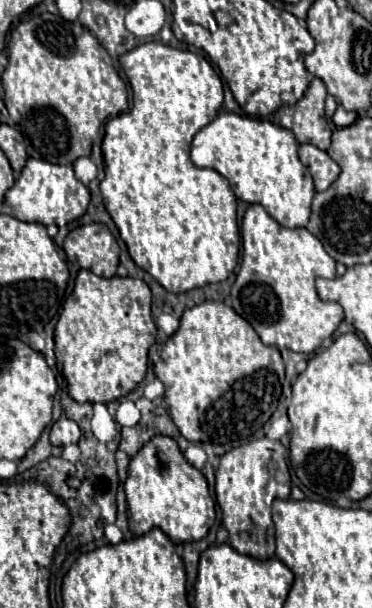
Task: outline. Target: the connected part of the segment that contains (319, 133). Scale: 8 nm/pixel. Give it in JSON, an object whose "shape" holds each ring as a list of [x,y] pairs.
{"shape":[[[312,78],[306,94],[294,106],[280,108],[280,126],[292,130],[300,144],[314,144],[320,150],[330,146],[330,126],[324,116],[326,86],[320,78]]]}

